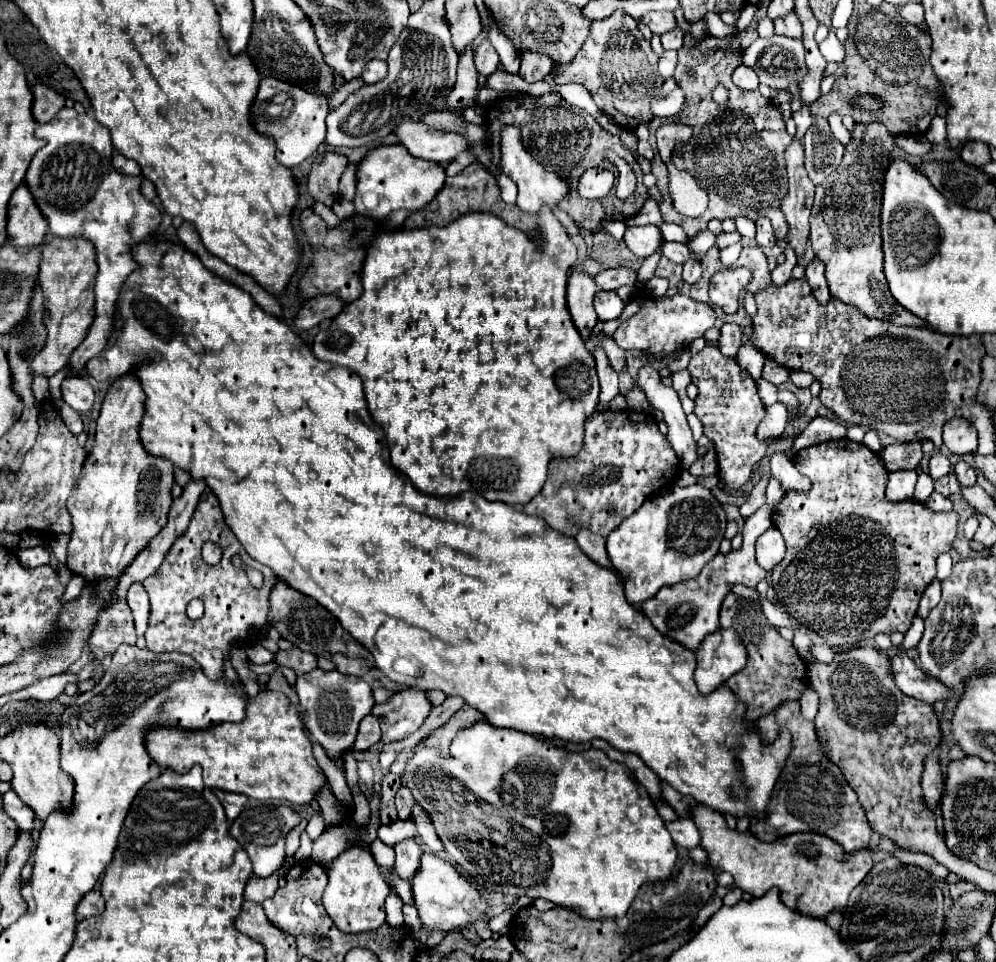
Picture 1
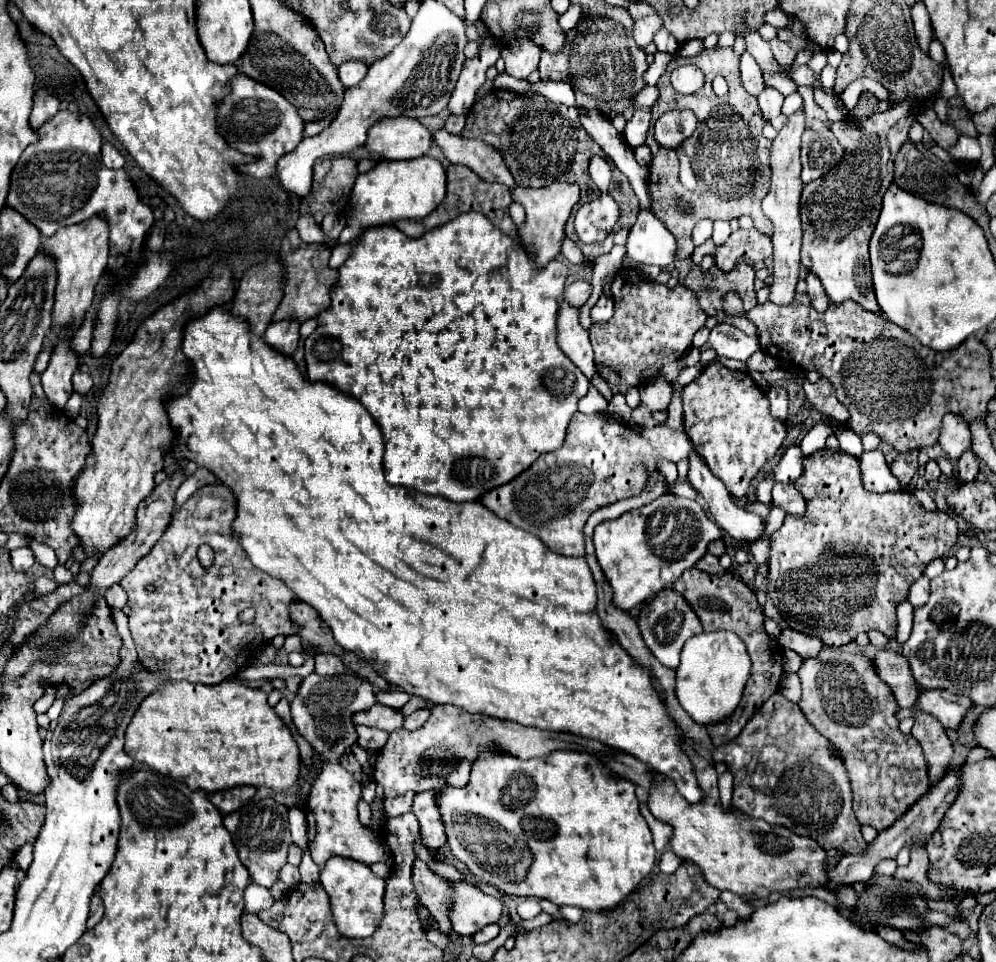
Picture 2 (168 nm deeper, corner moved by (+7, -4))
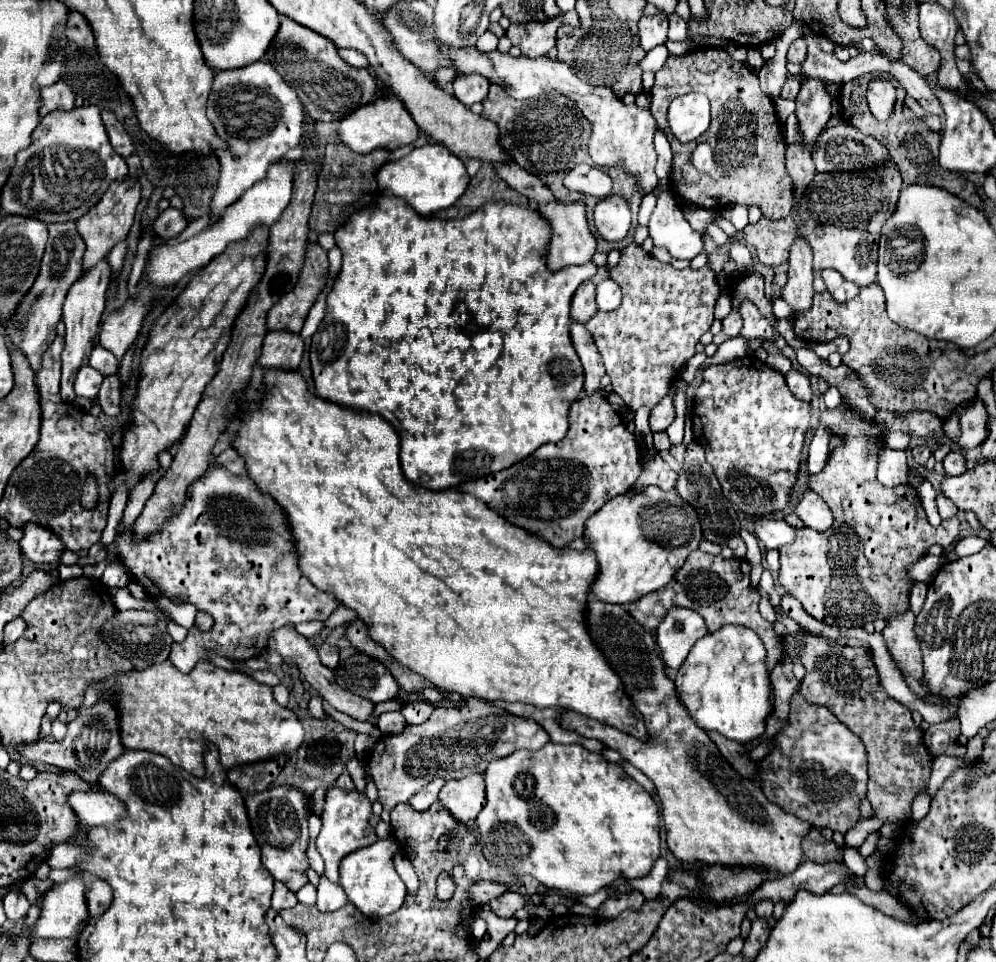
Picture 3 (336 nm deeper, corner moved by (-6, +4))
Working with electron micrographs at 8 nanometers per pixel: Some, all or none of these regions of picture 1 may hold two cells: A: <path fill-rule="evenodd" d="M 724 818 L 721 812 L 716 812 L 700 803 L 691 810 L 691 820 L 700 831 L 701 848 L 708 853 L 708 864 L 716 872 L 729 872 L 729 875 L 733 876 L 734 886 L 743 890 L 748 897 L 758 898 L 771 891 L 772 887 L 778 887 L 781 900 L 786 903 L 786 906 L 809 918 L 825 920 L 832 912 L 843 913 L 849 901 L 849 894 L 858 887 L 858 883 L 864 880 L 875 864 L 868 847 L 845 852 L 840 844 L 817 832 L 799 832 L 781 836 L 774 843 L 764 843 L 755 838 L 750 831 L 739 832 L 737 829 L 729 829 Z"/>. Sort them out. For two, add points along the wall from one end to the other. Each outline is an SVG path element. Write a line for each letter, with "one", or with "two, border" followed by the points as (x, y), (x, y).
A: one

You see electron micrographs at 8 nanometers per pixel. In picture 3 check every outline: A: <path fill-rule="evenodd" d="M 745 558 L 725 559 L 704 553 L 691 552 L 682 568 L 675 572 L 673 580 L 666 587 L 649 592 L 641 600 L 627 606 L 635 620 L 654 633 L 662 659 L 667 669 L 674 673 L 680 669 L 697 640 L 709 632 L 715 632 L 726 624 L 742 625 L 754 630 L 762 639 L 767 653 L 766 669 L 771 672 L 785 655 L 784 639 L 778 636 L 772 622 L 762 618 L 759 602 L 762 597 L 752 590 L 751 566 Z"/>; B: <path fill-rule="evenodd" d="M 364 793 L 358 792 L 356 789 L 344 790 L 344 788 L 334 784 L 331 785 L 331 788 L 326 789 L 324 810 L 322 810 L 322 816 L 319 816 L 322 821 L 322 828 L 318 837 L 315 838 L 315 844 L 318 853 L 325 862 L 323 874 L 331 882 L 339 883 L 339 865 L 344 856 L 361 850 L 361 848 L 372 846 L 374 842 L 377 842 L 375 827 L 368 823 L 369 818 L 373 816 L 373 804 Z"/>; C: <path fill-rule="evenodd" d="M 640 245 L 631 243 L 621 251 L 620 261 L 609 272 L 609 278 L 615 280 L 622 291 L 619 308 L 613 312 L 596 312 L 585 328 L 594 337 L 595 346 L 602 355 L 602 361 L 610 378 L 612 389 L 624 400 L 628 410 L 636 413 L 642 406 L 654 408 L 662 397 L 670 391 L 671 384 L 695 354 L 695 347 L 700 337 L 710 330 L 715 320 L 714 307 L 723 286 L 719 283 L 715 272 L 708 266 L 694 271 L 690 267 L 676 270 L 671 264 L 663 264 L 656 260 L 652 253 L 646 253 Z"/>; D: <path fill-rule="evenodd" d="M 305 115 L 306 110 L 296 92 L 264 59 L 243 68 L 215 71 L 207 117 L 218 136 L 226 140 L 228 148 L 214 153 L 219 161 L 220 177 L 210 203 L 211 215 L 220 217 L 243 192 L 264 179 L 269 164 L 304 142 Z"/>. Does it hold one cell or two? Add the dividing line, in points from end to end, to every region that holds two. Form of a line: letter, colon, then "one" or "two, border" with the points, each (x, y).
A: two, border (709, 631), (705, 621), (692, 608), (673, 605), (665, 613), (654, 633)
B: one
C: one
D: one

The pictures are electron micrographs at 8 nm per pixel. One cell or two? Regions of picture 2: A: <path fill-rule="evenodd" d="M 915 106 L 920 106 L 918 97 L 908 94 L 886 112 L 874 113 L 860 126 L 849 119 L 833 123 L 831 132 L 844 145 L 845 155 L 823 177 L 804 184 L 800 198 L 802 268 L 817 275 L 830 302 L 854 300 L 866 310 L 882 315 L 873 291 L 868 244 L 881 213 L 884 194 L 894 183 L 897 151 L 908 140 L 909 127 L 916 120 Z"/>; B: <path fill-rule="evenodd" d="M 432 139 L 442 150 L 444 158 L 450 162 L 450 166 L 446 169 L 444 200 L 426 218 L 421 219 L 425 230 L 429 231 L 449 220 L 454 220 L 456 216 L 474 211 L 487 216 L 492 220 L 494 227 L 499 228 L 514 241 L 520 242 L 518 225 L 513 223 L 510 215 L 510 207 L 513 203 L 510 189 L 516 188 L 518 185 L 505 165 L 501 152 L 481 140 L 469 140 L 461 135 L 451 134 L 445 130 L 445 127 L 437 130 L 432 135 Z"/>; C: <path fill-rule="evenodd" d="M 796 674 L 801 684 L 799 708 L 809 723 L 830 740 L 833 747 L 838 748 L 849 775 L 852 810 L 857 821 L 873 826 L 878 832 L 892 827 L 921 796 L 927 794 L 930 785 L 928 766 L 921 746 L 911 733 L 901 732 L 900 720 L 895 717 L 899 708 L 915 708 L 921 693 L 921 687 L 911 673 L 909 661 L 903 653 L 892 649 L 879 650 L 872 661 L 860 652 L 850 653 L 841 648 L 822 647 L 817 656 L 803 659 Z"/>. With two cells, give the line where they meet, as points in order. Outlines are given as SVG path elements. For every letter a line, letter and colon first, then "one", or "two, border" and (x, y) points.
A: one
B: two, border (450, 164), (462, 164), (474, 171), (482, 179), (502, 183), (509, 189)
C: two, border (873, 661), (872, 666), (876, 673), (892, 691), (892, 696), (900, 707)

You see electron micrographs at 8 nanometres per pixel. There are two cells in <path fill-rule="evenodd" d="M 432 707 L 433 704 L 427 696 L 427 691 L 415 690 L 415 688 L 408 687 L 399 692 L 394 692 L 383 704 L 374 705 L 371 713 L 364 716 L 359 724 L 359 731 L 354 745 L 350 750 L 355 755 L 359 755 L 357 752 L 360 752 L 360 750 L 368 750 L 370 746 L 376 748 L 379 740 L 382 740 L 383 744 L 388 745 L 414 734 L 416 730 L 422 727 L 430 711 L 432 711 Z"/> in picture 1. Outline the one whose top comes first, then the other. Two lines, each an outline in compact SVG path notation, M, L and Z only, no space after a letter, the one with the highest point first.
M412 687L394 692L383 704L374 705L371 713L379 721L382 743L388 745L414 734L422 727L432 707L427 691Z
M372 713L367 714L359 724L359 731L350 750L355 755L359 755L357 752L360 752L360 750L368 750L370 746L376 748L379 740L381 740L381 727L377 716Z

